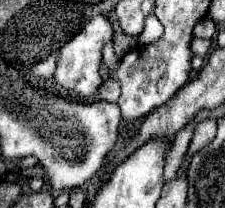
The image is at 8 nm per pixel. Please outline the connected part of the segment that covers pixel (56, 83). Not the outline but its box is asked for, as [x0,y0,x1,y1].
[45,16,113,98]

